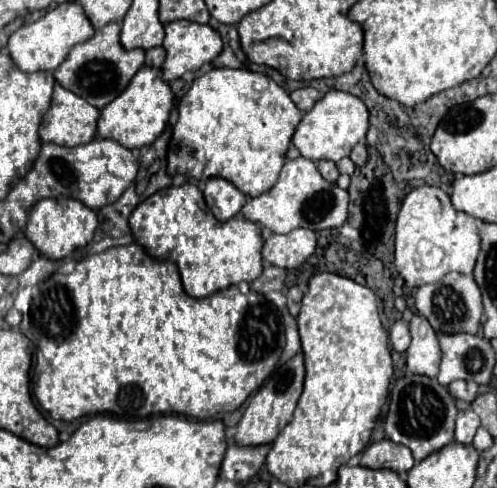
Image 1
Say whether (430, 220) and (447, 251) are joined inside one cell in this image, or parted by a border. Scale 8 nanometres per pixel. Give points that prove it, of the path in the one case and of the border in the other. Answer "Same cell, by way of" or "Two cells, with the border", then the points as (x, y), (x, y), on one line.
Same cell, by way of (439, 240), (447, 249)

